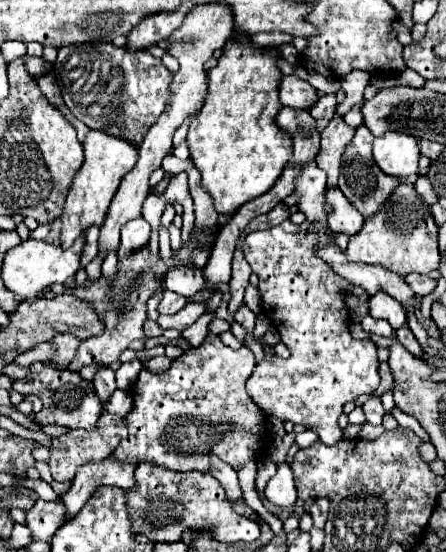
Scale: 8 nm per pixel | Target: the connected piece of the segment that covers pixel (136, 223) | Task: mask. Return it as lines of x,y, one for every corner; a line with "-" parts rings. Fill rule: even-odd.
142,217
134,219
134,221
128,221
120,231
122,241
120,241
120,251
118,251
120,257
118,259
124,259
124,255
128,255
132,249
138,249
138,247
146,245
148,239
150,239
150,231
152,231
150,223
144,221

